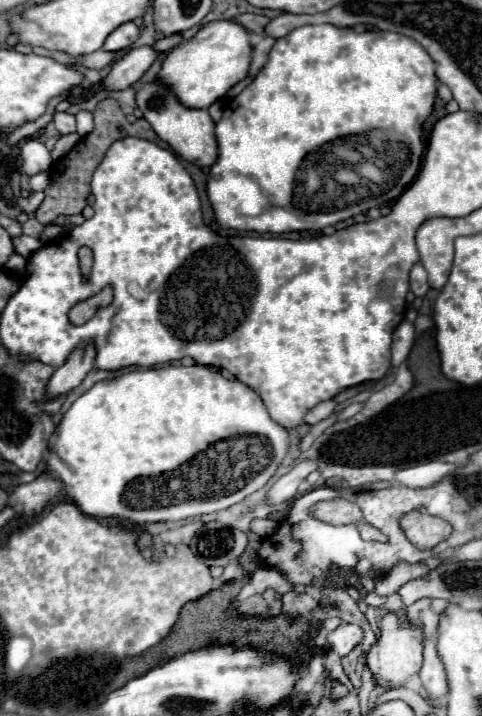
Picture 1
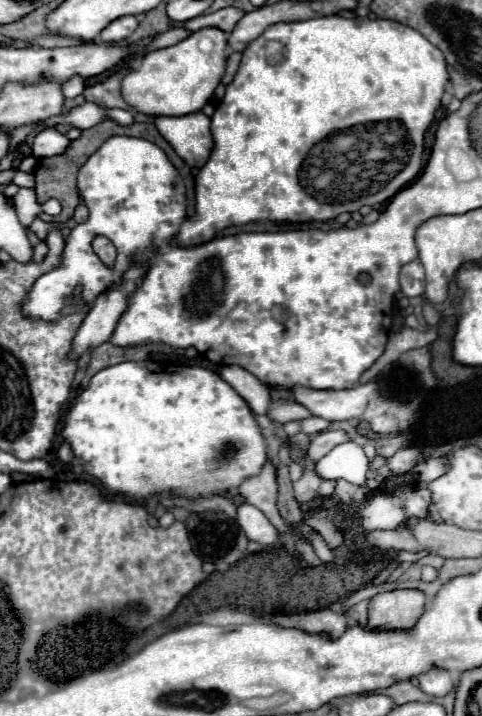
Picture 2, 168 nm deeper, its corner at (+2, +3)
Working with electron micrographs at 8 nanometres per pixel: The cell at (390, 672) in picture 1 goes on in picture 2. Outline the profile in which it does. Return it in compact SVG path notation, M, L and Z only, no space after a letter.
M418 589L384 591L370 599L368 627L372 629L412 629L424 611L426 595Z

